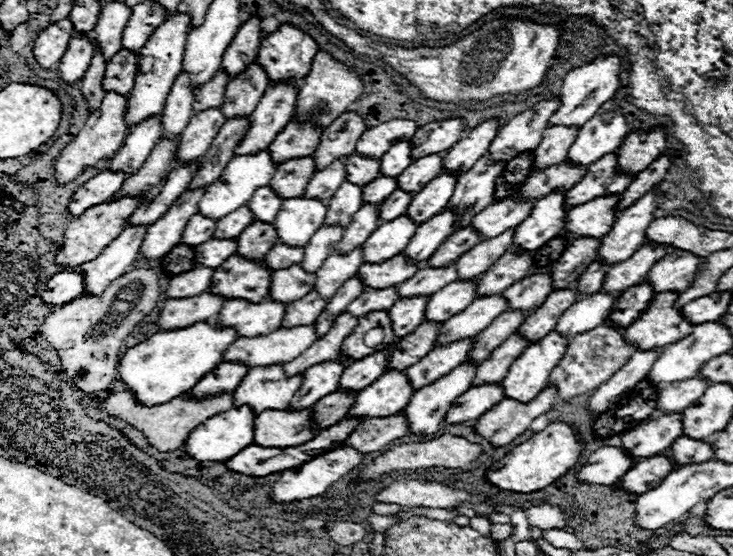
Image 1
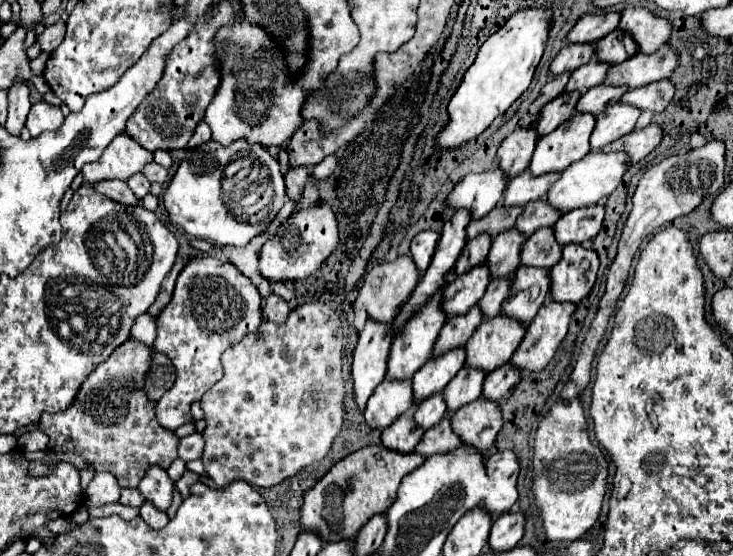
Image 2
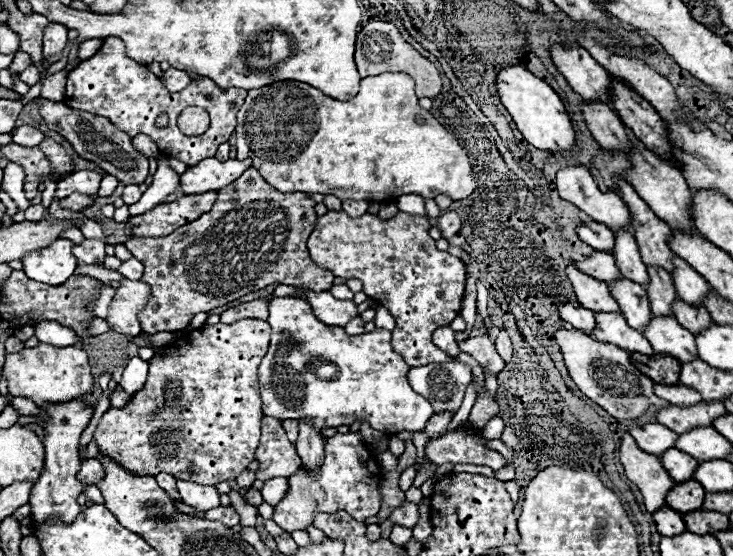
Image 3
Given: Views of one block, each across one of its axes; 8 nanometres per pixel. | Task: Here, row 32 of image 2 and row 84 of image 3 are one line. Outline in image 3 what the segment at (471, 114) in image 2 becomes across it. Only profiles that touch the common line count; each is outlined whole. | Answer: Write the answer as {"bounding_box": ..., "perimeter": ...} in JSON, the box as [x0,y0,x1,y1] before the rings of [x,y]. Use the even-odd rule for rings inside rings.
{"bounding_box":[496,66,574,150],"perimeter":[[[506,66],[496,76],[496,92],[502,106],[508,110],[520,134],[532,146],[540,150],[570,150],[574,146],[574,130],[564,110],[564,102],[560,96],[540,78],[536,78],[530,70],[522,66]]]}

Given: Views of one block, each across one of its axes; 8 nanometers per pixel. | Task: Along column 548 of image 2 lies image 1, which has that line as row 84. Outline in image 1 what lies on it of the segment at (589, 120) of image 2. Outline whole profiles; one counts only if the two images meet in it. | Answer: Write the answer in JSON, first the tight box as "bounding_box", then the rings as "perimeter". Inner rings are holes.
{"bounding_box":[126,14,190,126],"perimeter":[[[176,14],[174,18],[166,20],[162,26],[158,26],[152,36],[148,38],[146,46],[138,52],[142,58],[152,56],[154,58],[154,70],[150,74],[138,74],[134,78],[134,86],[128,94],[128,108],[126,108],[126,126],[138,126],[138,122],[156,116],[162,112],[166,96],[176,80],[176,76],[182,72],[182,54],[186,46],[186,36],[190,32],[190,16],[188,14]]]}

